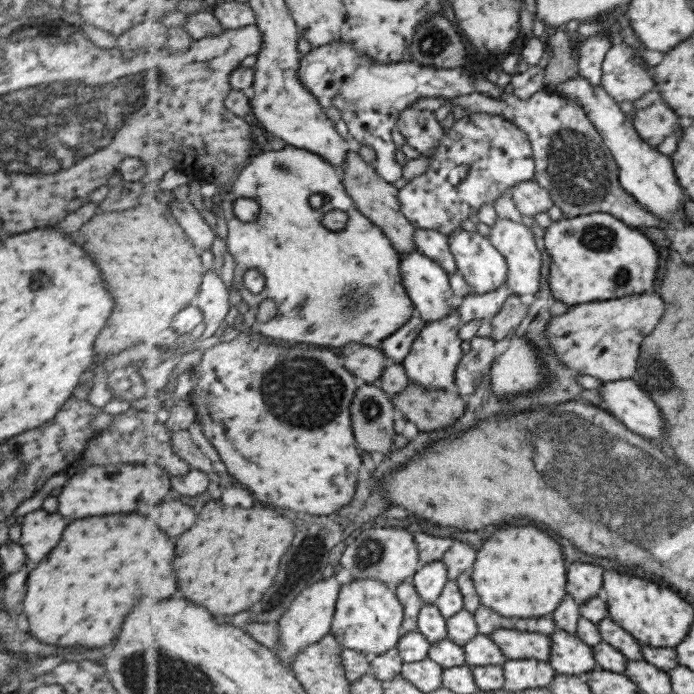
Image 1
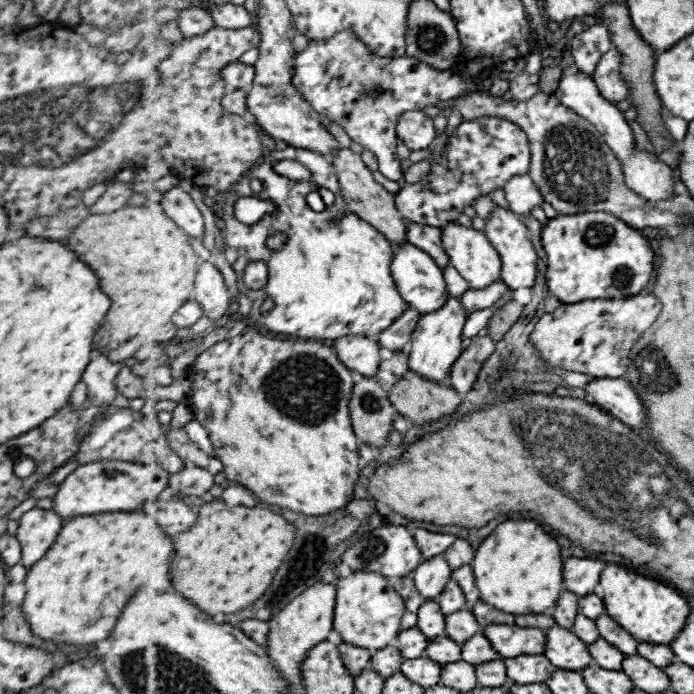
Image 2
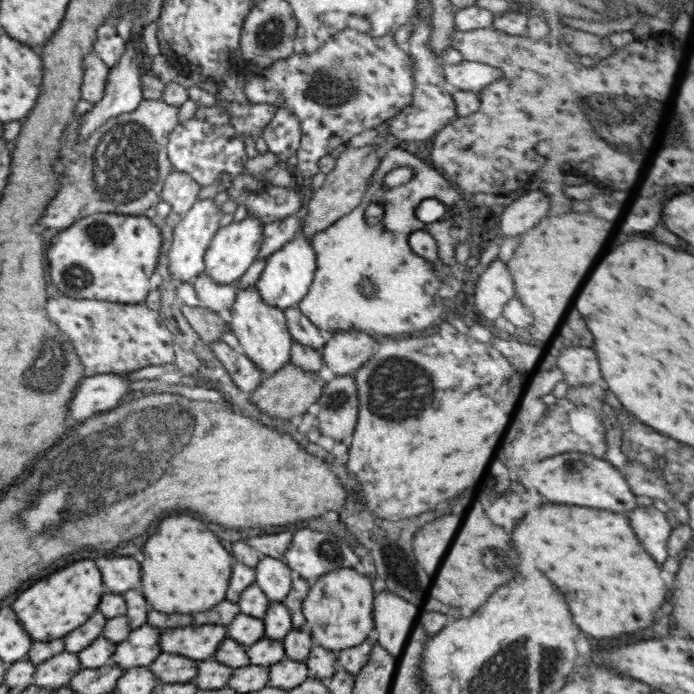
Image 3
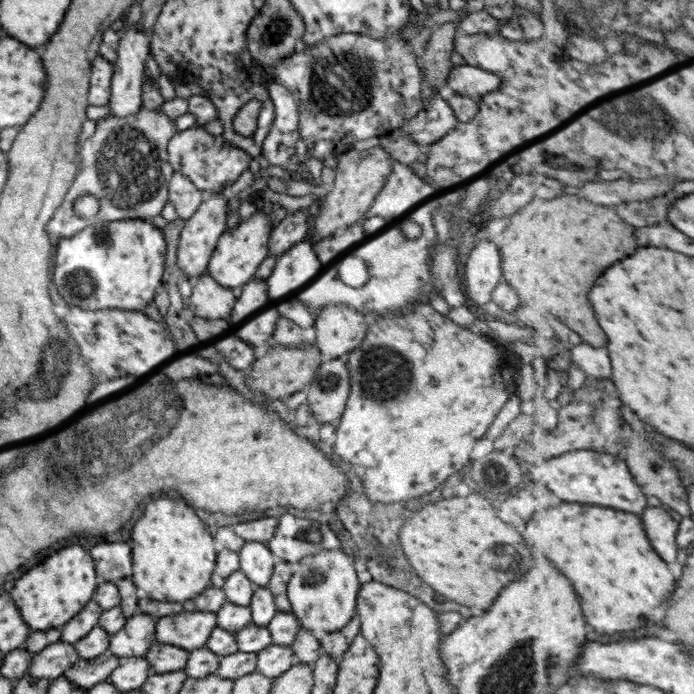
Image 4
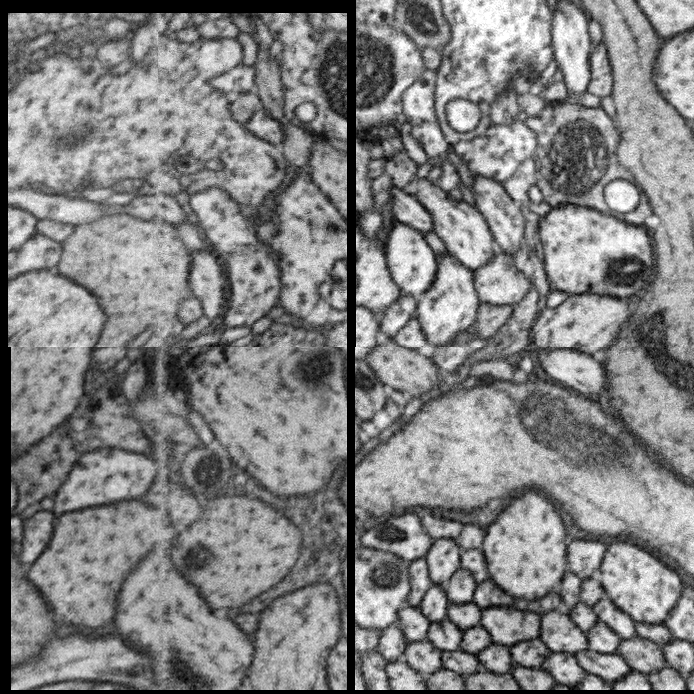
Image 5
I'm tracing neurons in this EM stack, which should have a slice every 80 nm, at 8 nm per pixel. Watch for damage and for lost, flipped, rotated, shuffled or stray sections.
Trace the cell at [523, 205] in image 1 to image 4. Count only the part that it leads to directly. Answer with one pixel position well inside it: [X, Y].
[186, 199]

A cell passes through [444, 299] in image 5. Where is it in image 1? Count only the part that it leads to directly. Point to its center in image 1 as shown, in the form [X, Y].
[437, 350]

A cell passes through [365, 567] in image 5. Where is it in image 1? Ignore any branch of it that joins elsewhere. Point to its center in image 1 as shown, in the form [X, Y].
[369, 618]

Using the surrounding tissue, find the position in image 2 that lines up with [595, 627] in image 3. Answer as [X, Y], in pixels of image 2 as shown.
[89, 631]

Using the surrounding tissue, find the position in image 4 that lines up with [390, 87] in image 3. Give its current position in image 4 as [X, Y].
[390, 94]

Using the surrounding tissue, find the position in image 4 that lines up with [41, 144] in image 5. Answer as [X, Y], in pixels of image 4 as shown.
[654, 121]

